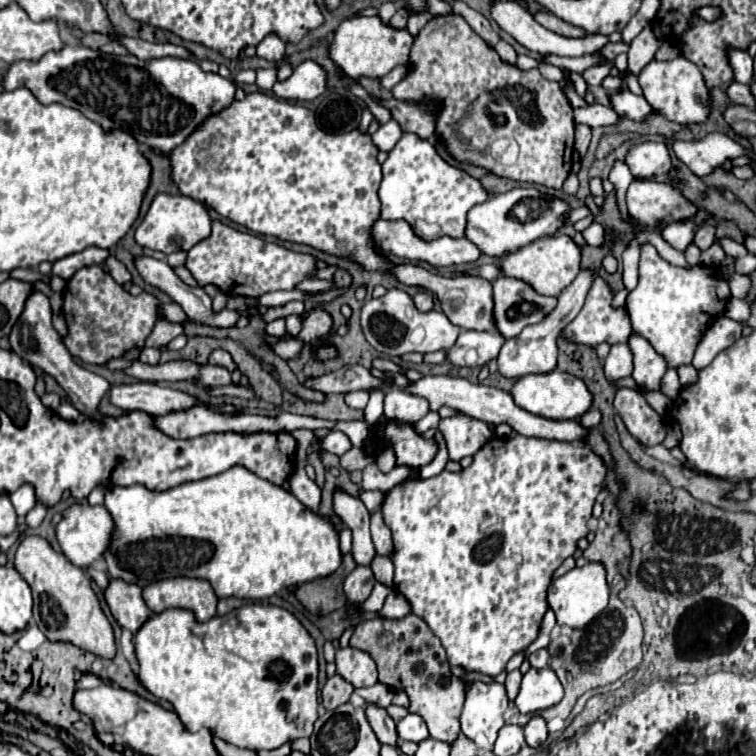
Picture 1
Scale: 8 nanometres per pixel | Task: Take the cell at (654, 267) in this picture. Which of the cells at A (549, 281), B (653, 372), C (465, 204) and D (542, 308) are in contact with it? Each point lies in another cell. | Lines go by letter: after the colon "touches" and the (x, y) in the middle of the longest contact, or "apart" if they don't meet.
A: apart
B: touches (653, 348)
C: apart
D: apart

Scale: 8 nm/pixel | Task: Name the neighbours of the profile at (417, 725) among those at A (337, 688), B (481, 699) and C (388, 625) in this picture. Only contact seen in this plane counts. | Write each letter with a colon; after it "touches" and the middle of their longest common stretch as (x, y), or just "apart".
A: apart
B: apart
C: touches (423, 720)

